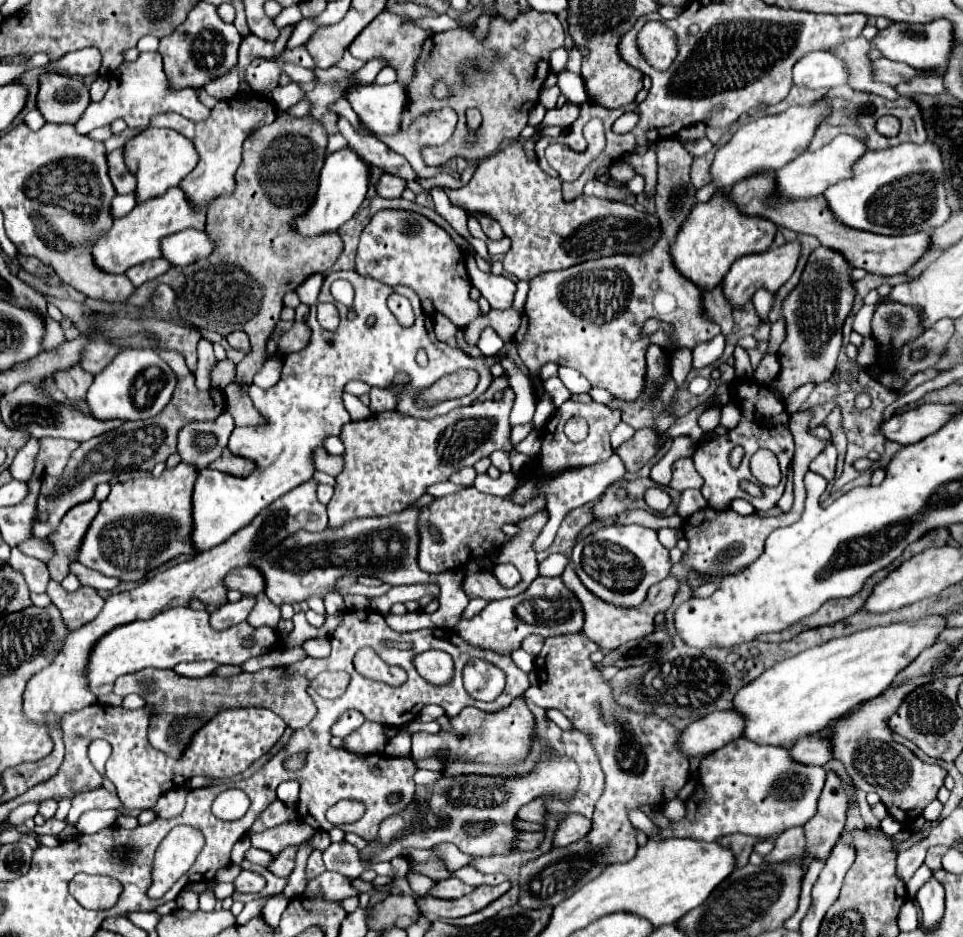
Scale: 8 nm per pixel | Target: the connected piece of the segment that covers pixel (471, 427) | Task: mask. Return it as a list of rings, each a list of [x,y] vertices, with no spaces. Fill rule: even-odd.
[[[506,388],[500,400],[476,402],[456,408],[434,420],[416,420],[400,412],[380,412],[366,420],[348,422],[342,428],[340,440],[344,444],[344,470],[336,476],[334,496],[328,502],[328,528],[340,528],[350,520],[364,516],[388,516],[414,504],[426,494],[426,488],[436,482],[446,482],[450,474],[464,466],[476,464],[480,458],[490,456],[494,450],[514,450],[510,444],[510,410],[514,402],[512,388]]]

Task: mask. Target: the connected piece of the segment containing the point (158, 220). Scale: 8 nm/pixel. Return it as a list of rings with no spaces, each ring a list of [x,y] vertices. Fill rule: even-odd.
[[[172,188],[164,196],[154,198],[152,202],[138,204],[130,214],[116,218],[112,228],[104,232],[92,246],[94,266],[108,274],[124,274],[128,268],[140,262],[160,258],[160,238],[186,228],[204,230],[204,224],[206,224],[206,210],[192,210],[184,192],[180,188]]]

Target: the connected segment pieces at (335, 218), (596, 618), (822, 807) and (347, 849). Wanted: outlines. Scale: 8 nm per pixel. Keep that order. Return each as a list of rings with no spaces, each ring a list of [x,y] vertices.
[[[344,148],[344,150],[330,154],[322,166],[314,200],[292,222],[294,232],[298,232],[300,236],[320,236],[320,234],[336,232],[342,224],[346,224],[356,214],[356,210],[360,208],[360,204],[366,196],[366,190],[368,190],[366,162],[362,162],[360,156],[356,156],[350,148]]]
[[[566,566],[566,570],[562,572],[562,578],[564,578],[564,582],[568,582],[568,586],[574,590],[574,594],[580,598],[580,602],[582,602],[582,606],[584,606],[584,618],[586,618],[586,622],[584,622],[584,630],[582,630],[582,632],[584,632],[592,642],[596,642],[602,650],[614,650],[616,646],[620,646],[620,644],[624,644],[624,642],[628,642],[628,640],[636,640],[636,638],[644,638],[644,636],[652,634],[652,632],[654,632],[654,616],[656,616],[658,612],[664,612],[664,610],[672,604],[672,598],[674,598],[676,590],[678,590],[676,578],[670,576],[670,578],[666,578],[666,580],[658,582],[656,586],[652,586],[652,588],[648,590],[646,600],[644,600],[640,606],[636,606],[636,608],[624,608],[624,606],[614,606],[614,604],[610,604],[610,602],[598,598],[596,594],[592,594],[592,592],[580,582],[580,578],[576,576],[576,572],[574,572],[572,566]]]
[[[828,770],[826,772],[826,786],[818,800],[818,812],[804,828],[808,832],[808,846],[806,852],[810,852],[814,858],[826,858],[836,844],[836,838],[840,836],[844,822],[846,822],[846,808],[848,798],[844,784],[840,778]]]
[[[348,842],[330,844],[324,850],[324,864],[326,864],[326,870],[340,872],[340,874],[344,874],[346,878],[352,878],[352,880],[360,878],[366,870],[374,870],[377,875],[394,878],[389,862],[362,862],[358,848],[354,848]]]

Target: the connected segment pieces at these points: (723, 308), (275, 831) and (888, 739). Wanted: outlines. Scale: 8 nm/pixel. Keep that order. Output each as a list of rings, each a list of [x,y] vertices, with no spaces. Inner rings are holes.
[[[716,286],[714,290],[708,290],[702,294],[704,296],[704,308],[708,310],[708,316],[722,326],[722,334],[728,336],[732,332],[732,308],[728,308],[728,302],[722,294],[722,288]]]
[[[294,820],[258,834],[250,834],[250,842],[256,848],[264,848],[270,854],[278,856],[278,850],[284,850],[284,846],[290,844],[302,844],[306,840],[310,840],[316,834],[316,830],[312,830],[312,826],[304,824],[302,820]]]
[[[900,686],[900,690],[884,690],[884,694],[868,700],[856,714],[852,714],[848,722],[832,722],[836,726],[836,734],[832,734],[834,754],[844,764],[852,784],[864,792],[876,792],[890,808],[890,814],[902,812],[904,818],[922,812],[936,798],[946,776],[942,766],[922,762],[906,746],[894,742],[890,728],[886,726],[888,716],[898,710],[904,696],[914,688],[916,686]]]

